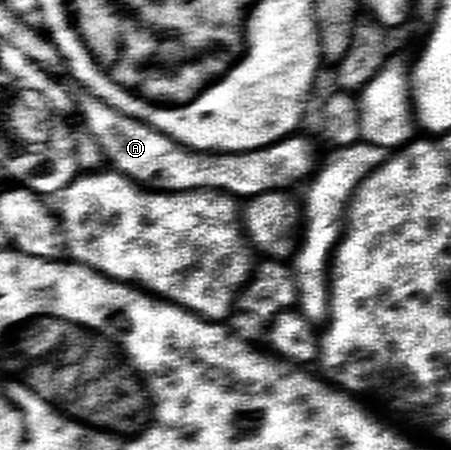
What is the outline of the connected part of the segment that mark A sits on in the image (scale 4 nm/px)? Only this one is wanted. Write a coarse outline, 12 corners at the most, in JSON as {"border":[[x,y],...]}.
{"border":[[79,100],[119,174],[165,192],[252,191],[242,167]]}

